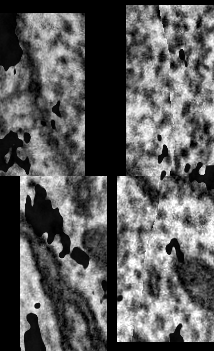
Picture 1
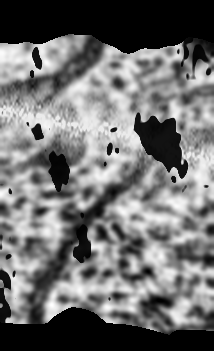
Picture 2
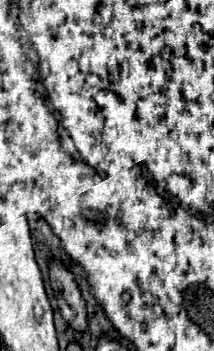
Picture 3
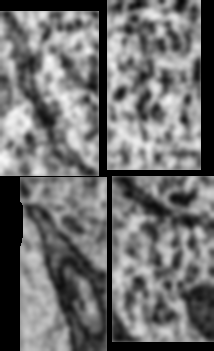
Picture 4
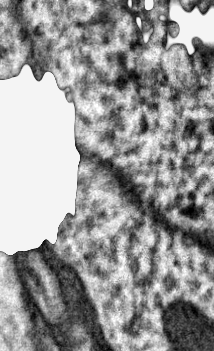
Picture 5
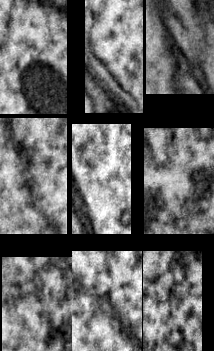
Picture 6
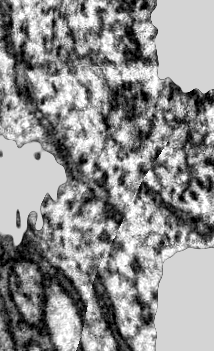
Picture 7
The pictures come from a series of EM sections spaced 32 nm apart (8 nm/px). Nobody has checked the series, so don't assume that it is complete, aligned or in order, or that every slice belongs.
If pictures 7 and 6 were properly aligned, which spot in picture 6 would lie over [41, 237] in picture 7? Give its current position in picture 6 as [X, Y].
[131, 93]

